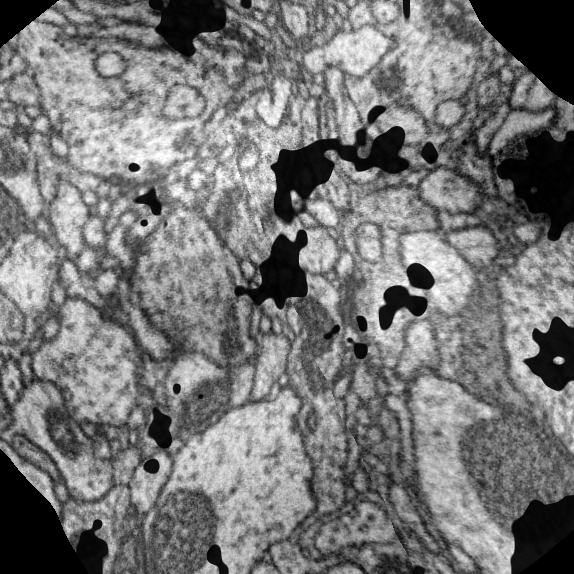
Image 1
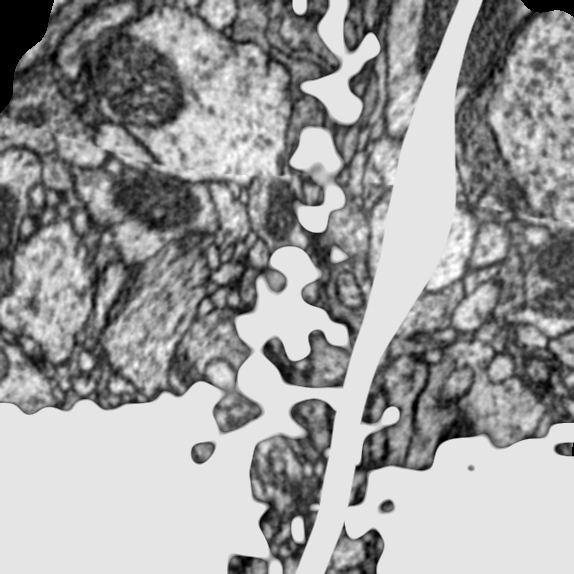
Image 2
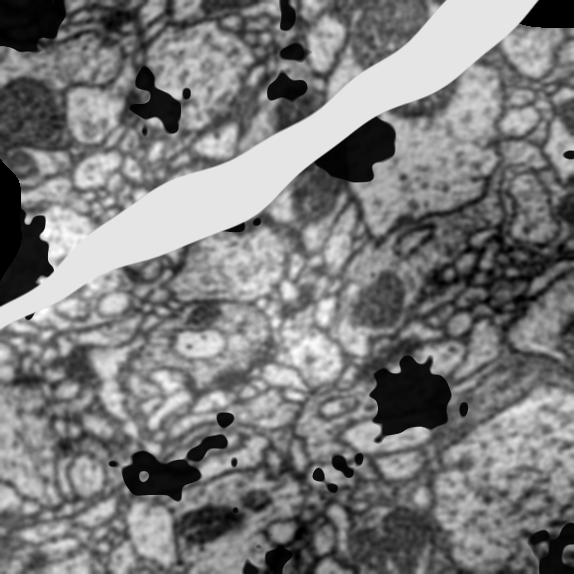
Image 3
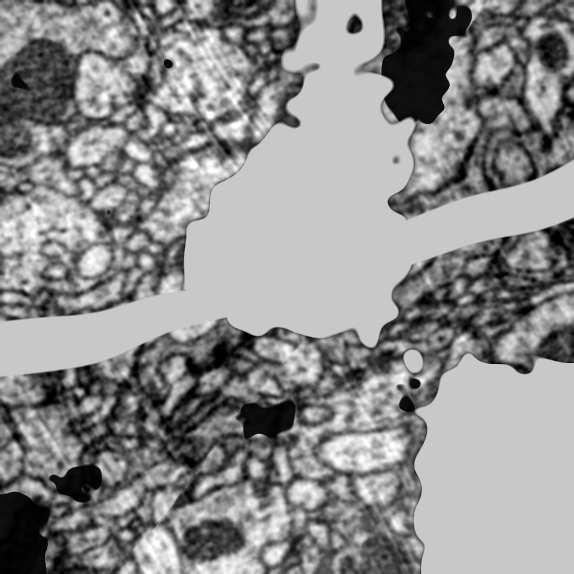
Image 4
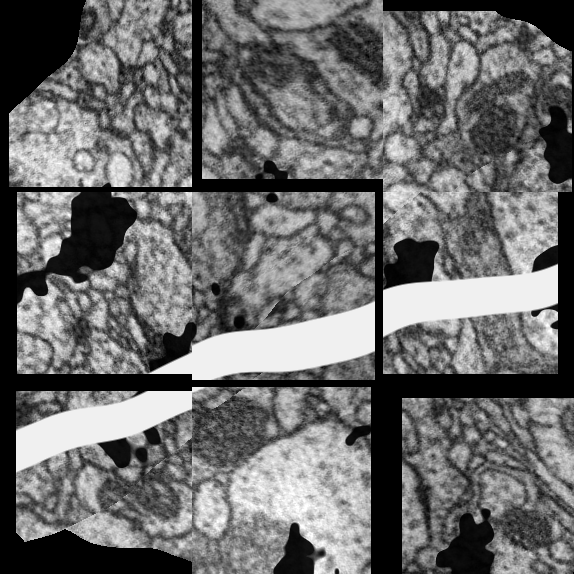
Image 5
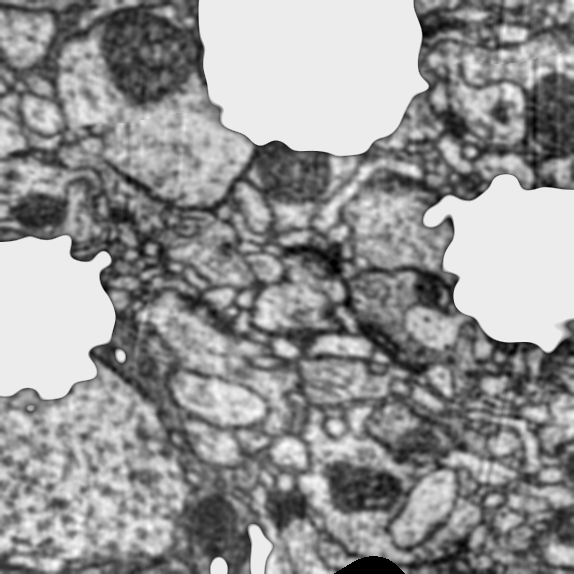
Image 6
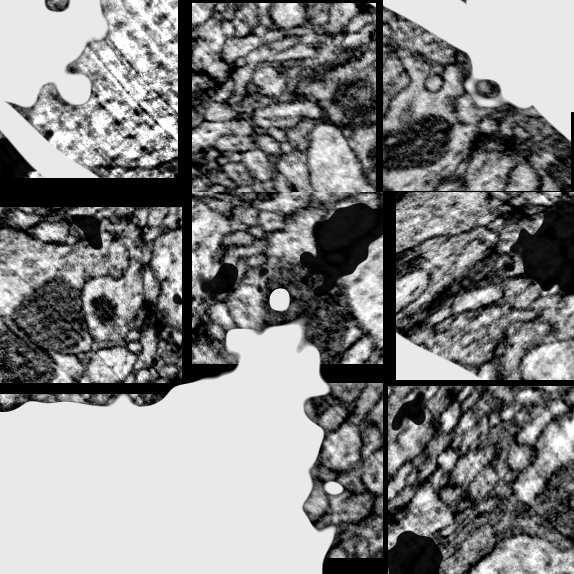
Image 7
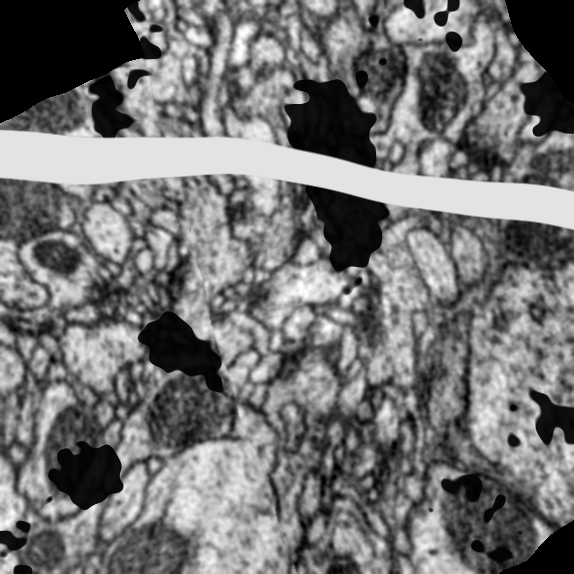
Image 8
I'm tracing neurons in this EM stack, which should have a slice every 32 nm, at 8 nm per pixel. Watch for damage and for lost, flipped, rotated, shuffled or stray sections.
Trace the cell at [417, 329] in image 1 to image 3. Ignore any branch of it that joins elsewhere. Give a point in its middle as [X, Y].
[486, 341]

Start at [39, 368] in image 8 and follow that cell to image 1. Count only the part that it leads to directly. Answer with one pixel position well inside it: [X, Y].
[11, 382]

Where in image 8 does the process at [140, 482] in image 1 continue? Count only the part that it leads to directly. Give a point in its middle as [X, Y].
[124, 504]

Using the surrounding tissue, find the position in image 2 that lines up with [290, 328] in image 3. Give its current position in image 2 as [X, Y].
[249, 289]

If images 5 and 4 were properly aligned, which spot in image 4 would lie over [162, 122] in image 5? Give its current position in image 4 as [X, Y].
[122, 367]

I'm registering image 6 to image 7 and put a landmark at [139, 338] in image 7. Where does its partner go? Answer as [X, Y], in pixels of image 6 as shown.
[462, 143]

